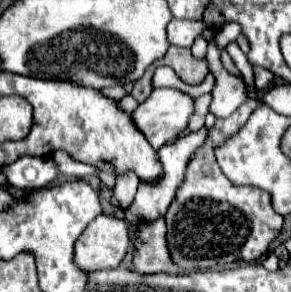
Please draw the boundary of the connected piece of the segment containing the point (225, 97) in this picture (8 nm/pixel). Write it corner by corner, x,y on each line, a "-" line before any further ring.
215,38
209,40
207,46
207,62
209,62
209,70
215,74
217,82
215,88
211,90
211,104
209,104
209,112
213,112
217,118
225,118
229,114
233,114
245,100
245,84
243,80
233,74
229,74
219,60
219,48
215,44

